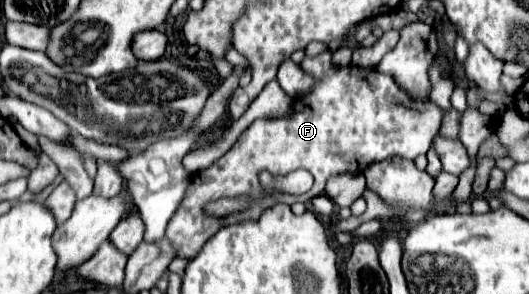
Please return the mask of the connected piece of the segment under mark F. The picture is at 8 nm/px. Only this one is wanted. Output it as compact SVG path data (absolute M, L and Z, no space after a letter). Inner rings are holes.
M324 51L316 57L304 57L300 67L314 77L314 87L310 93L296 97L292 113L282 119L254 121L222 159L218 159L206 171L200 171L200 179L192 181L182 207L174 213L166 229L166 237L172 241L178 257L192 259L202 249L202 245L220 231L220 227L228 227L240 221L256 221L276 203L294 205L296 201L312 201L324 193L328 177L342 173L364 173L372 163L384 161L388 157L416 159L418 155L428 153L432 139L440 131L444 115L432 99L414 99L394 81L392 75L380 73L374 67L336 65L330 51ZM296 169L308 169L314 175L314 187L308 193L298 197L260 197L258 175L262 171L270 171L272 175L286 175ZM238 195L248 195L254 199L248 211L222 219L204 215L202 207L208 201Z

